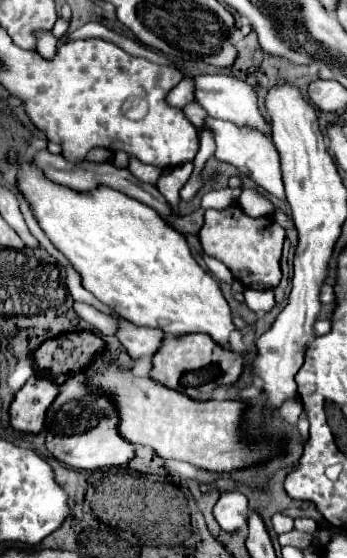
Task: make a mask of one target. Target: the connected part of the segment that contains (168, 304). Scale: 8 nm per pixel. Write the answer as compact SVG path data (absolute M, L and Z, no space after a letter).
M19 163L17 169L17 187L31 203L41 229L81 273L83 287L101 303L115 309L123 319L137 327L161 329L165 335L173 337L183 337L185 333L207 333L219 345L229 345L229 335L235 331L235 325L229 303L223 297L217 279L193 259L185 237L169 227L155 209L109 187L99 187L91 193L77 193L63 185L55 185L53 181L47 181L43 171L33 163Z

